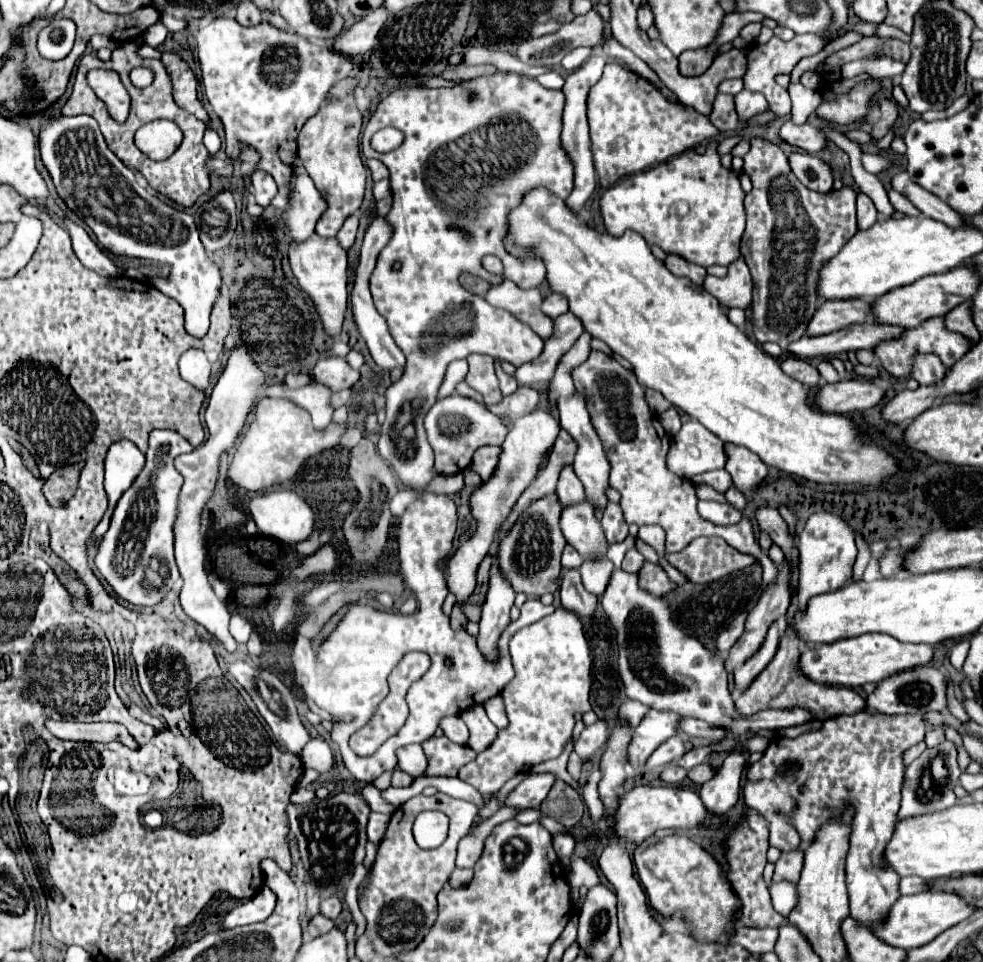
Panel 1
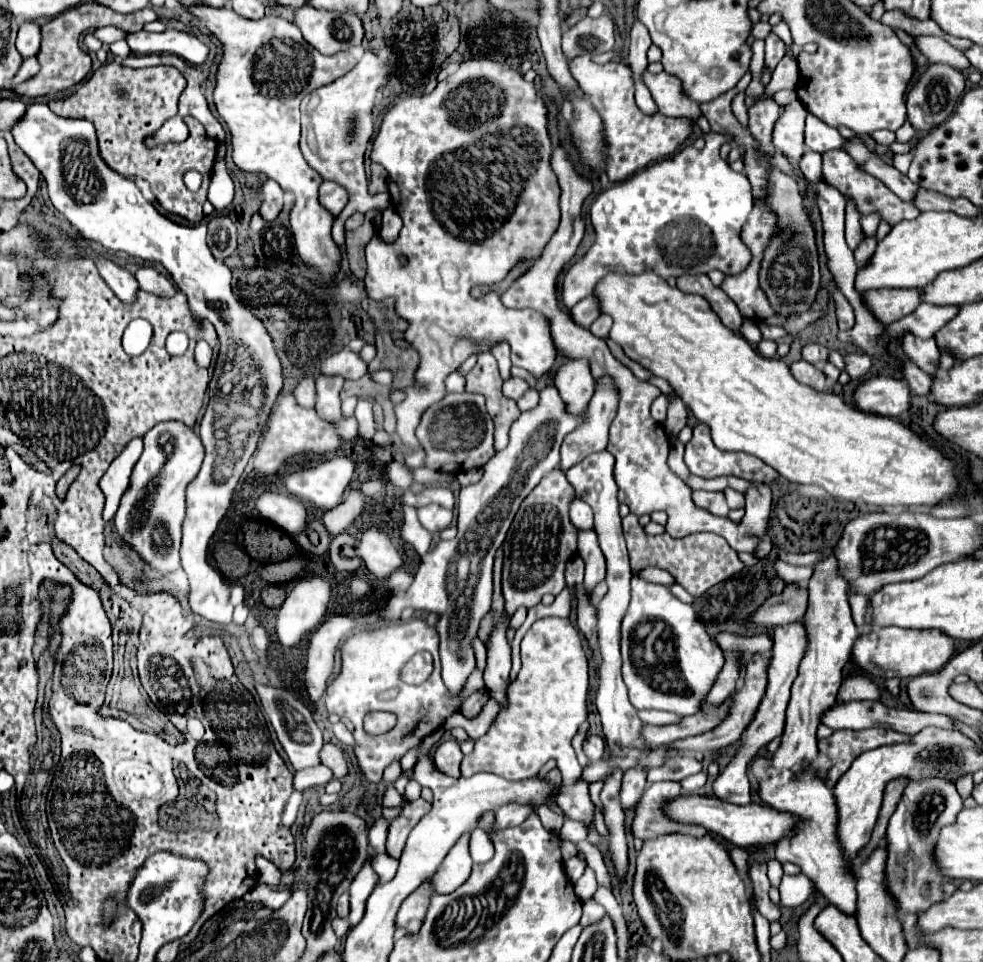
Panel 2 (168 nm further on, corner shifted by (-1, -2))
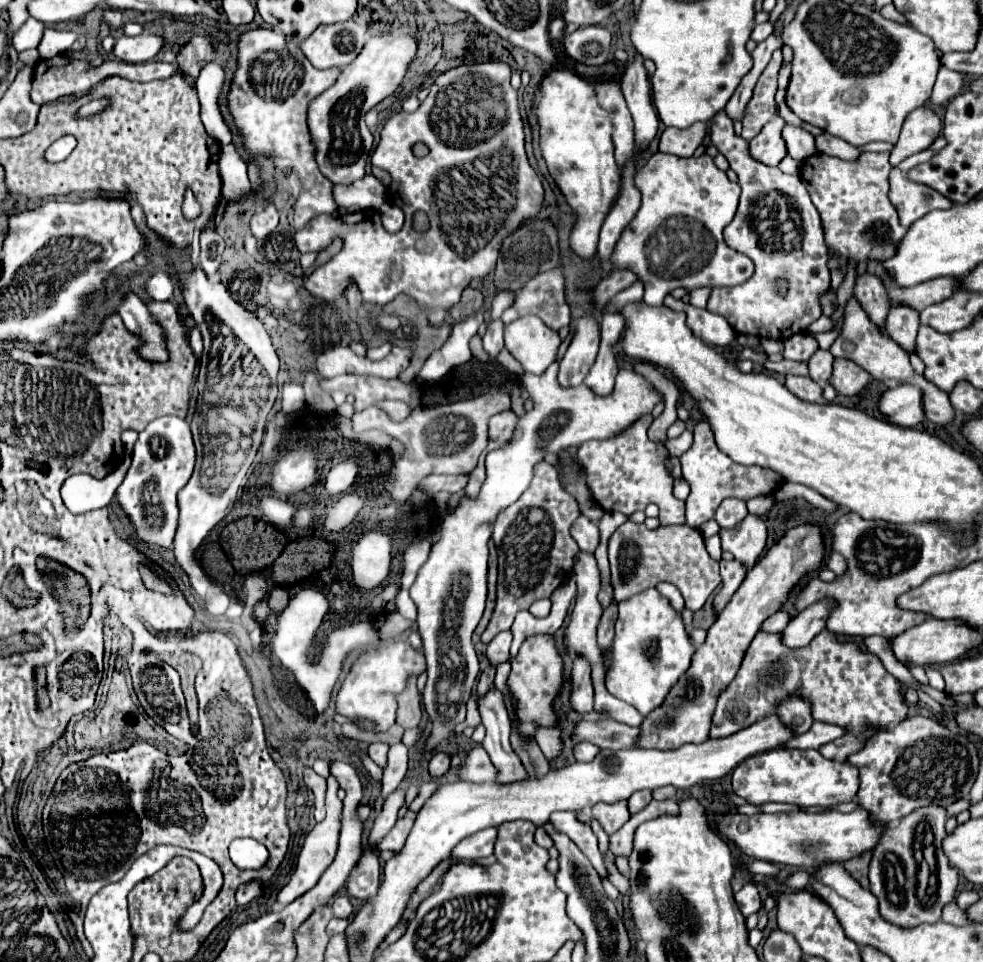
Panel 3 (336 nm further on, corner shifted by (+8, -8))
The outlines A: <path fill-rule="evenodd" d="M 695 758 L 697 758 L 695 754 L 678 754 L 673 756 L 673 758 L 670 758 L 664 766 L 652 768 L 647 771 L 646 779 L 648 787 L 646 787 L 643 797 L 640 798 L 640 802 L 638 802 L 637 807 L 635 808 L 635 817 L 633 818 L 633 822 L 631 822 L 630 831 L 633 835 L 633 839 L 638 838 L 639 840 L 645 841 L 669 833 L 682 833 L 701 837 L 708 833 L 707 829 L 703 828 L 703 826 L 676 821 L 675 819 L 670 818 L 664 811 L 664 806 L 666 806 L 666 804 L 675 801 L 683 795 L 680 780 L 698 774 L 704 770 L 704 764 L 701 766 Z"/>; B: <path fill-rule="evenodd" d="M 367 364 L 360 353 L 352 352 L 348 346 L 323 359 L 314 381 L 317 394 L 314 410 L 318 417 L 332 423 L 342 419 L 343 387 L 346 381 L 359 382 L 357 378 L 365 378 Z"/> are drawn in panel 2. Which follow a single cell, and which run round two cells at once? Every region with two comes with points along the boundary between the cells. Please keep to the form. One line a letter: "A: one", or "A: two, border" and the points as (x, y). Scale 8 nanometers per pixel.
A: two, border (679, 782), (675, 780), (661, 780), (648, 785)
B: two, border (320, 373), (337, 374), (346, 380)

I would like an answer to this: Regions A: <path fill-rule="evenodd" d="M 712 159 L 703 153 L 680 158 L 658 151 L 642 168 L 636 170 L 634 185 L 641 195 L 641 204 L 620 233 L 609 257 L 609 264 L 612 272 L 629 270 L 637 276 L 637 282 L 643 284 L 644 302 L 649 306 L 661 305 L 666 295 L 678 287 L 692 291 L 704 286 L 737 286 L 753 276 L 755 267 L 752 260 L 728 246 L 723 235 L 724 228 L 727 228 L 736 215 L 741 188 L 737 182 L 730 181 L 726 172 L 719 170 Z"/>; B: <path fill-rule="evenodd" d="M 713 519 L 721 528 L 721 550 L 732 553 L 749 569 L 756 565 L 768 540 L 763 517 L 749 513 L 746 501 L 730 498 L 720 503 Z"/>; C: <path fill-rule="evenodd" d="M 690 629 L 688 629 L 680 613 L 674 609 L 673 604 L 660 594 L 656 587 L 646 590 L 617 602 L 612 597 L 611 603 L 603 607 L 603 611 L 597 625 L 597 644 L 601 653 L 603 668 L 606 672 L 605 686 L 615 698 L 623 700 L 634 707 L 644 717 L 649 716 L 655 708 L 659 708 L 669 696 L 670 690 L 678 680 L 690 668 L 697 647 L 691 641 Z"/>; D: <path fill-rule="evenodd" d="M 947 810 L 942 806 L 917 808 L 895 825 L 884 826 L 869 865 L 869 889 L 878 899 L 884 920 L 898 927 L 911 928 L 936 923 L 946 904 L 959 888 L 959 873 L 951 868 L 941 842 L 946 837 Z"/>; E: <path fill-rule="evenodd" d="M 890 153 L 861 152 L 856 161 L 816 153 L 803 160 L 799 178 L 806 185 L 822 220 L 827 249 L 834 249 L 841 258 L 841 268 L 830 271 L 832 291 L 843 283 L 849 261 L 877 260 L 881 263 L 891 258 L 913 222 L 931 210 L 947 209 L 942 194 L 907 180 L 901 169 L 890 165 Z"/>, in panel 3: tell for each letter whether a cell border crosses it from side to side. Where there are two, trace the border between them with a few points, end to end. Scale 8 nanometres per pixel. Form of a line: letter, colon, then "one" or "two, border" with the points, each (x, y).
A: one
B: two, border (748, 512), (731, 527), (723, 527), (721, 529)
C: two, border (619, 603), (617, 605), (617, 620), (614, 624), (610, 665), (606, 672)
D: one
E: two, border (893, 167), (888, 174), (887, 195), (899, 221), (906, 228)

